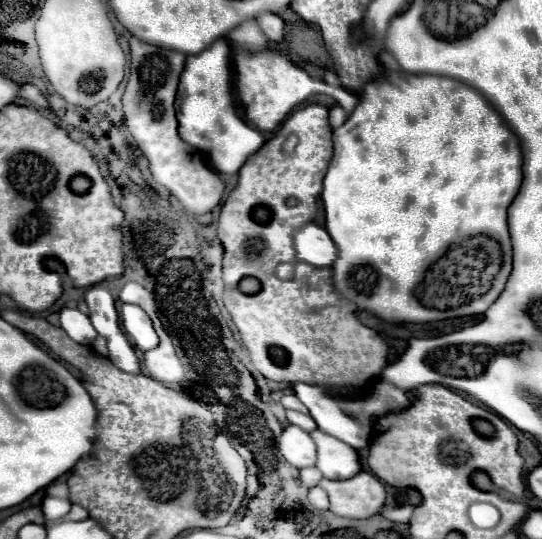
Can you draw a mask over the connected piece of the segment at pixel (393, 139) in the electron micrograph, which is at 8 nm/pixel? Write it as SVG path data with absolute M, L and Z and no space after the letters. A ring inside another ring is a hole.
M411 73L397 75L397 81L399 83L391 83L383 77L369 81L359 93L355 111L333 131L335 155L323 181L321 199L325 207L325 229L337 245L337 259L331 267L335 289L361 311L369 311L393 325L483 315L499 297L511 273L507 207L517 195L523 177L519 139L509 131L487 99L461 81ZM473 235L487 235L501 245L503 263L491 289L479 299L455 309L439 311L425 307L415 295L415 289L429 265L435 263L449 245Z

